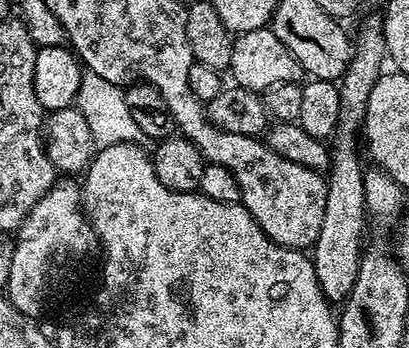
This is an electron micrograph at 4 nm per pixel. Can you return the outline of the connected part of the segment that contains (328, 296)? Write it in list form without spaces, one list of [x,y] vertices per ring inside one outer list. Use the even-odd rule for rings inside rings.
[[[383,16],[370,17],[361,25],[360,30],[354,33],[354,52],[340,85],[342,111],[338,111],[338,127],[330,138],[330,162],[326,174],[326,215],[322,215],[322,231],[310,253],[318,283],[325,299],[330,303],[347,301],[358,275],[362,252],[360,240],[364,237],[364,221],[366,222],[368,208],[364,186],[366,167],[364,163],[360,163],[356,141],[358,145],[366,115],[366,103],[370,99],[370,91],[374,91],[374,83],[381,73],[385,72],[387,57]]]

